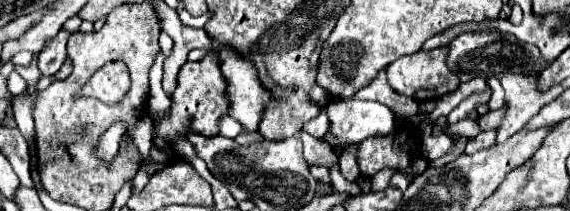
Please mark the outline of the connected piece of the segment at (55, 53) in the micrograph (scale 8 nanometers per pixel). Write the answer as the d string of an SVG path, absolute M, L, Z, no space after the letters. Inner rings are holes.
M59 31L57 37L47 43L47 49L43 49L43 53L39 53L37 67L45 77L55 75L63 67L63 63L67 59L67 51L65 51L67 39L69 39L69 33L67 31Z

